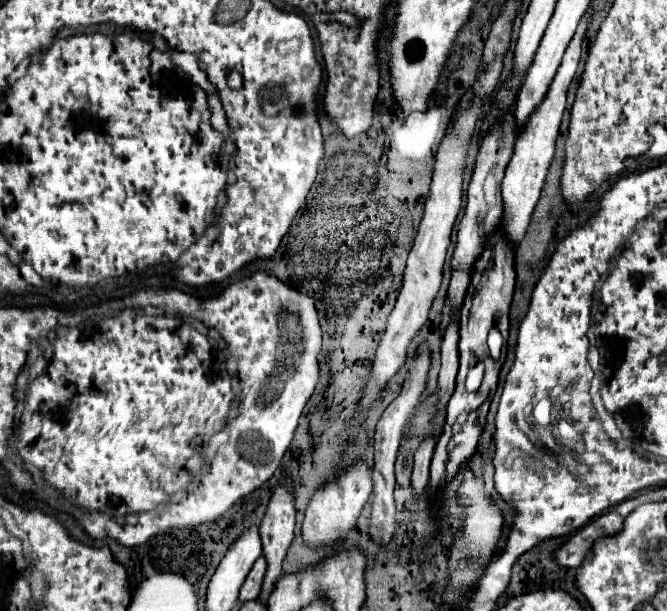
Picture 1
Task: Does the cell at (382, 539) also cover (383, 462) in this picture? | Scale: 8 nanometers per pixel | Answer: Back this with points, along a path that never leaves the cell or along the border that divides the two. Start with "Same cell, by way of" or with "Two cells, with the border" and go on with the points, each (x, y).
Same cell, by way of (386, 530), (389, 484)

